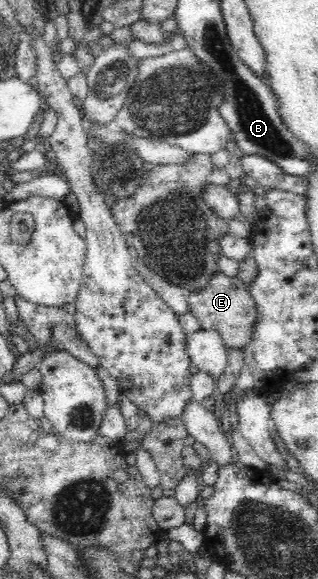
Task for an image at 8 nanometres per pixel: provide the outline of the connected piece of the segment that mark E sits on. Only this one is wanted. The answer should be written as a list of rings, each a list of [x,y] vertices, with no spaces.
[[[217,272],[208,286],[188,293],[188,308],[200,322],[201,329],[218,332],[228,348],[243,349],[252,341],[257,315],[256,304],[248,286],[236,276],[228,277]]]

